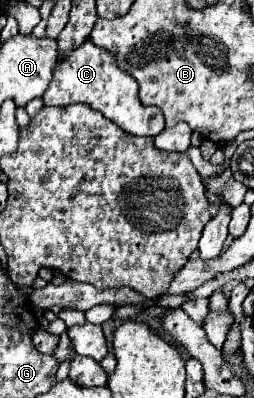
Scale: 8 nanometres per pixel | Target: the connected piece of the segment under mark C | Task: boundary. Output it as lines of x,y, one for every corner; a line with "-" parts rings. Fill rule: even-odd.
91,39
57,59
49,89
43,93
43,101
45,105
85,103
91,109
103,113
109,121
117,123
117,127
121,127
129,135
155,137
165,127
161,111
157,111
157,107
145,107
137,99
137,81
129,73
119,69
111,51
97,47

